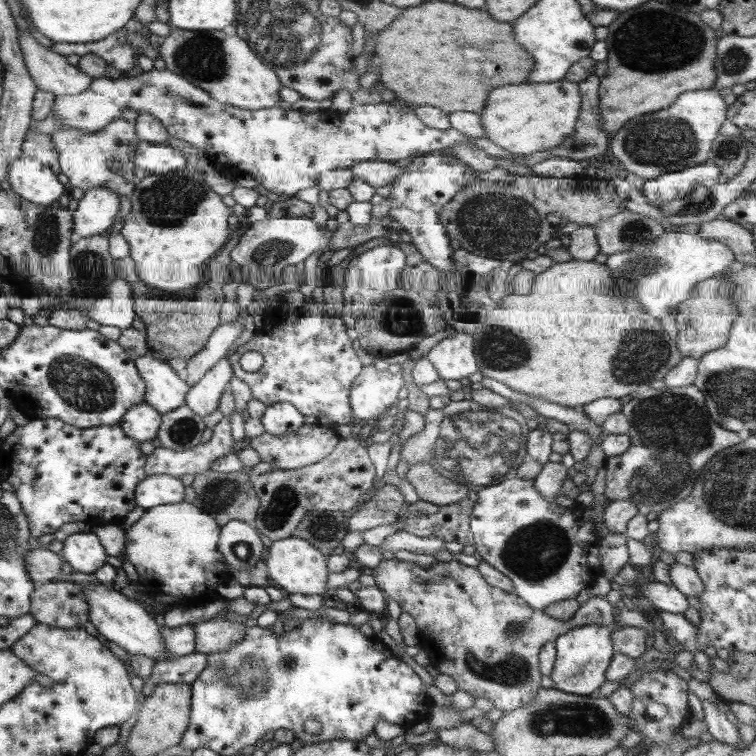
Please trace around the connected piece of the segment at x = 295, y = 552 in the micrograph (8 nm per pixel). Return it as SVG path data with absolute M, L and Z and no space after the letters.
M293 535L267 543L266 572L270 580L287 594L323 595L327 566L325 558L312 544Z

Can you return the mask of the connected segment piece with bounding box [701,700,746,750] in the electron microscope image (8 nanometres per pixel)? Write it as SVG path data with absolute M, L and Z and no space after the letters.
M708 700L701 701L703 707L704 722L708 726L708 732L717 742L743 750L746 746L741 742L741 736L737 733L737 727L728 722L725 714L721 714Z

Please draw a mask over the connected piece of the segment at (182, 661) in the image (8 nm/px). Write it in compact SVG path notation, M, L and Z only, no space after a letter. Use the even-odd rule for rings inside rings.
M193 652L173 660L156 662L143 682L147 684L178 683L192 684L197 675L205 668L205 655Z

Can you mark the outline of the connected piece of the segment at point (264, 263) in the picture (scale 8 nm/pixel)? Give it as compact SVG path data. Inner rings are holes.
M265 217L259 221L253 221L230 251L230 259L242 268L243 282L251 284L254 289L264 289L268 286L281 283L281 275L284 266L293 266L297 262L303 262L311 253L321 254L329 250L332 243L332 232L327 227L322 231L311 218Z

